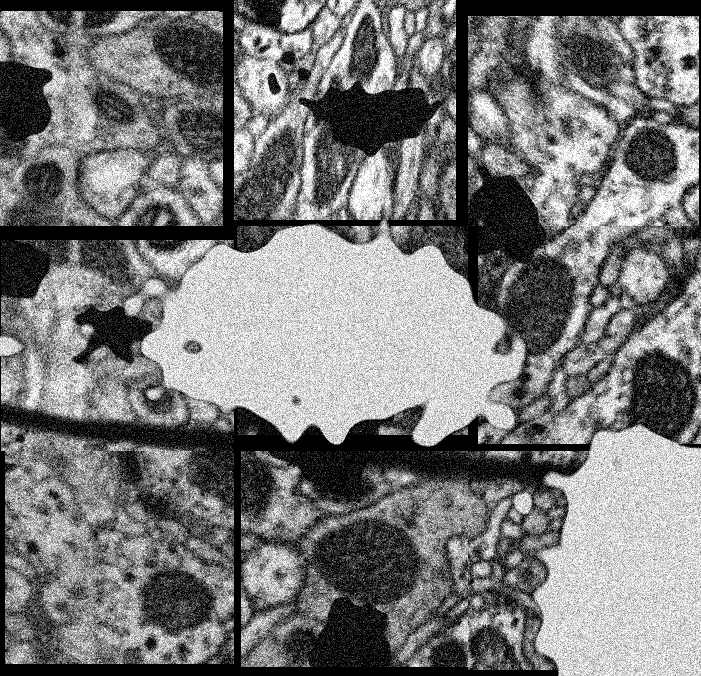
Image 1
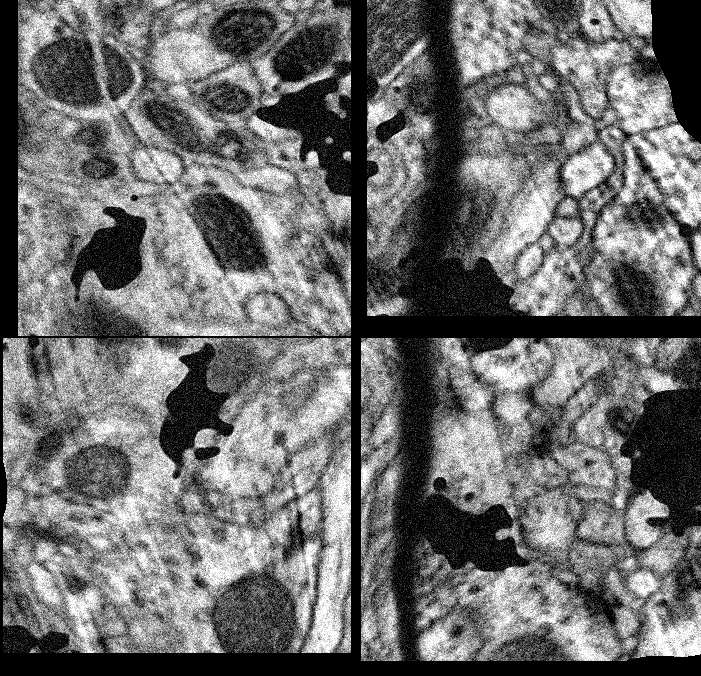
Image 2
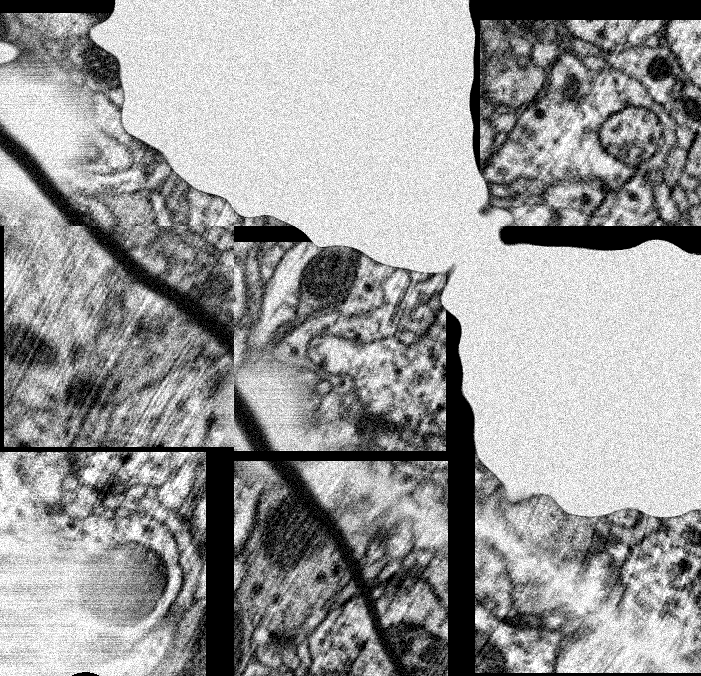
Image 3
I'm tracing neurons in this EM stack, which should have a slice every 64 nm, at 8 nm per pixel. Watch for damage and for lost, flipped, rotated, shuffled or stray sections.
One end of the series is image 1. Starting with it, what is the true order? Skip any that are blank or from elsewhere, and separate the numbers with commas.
1, 3, 2

